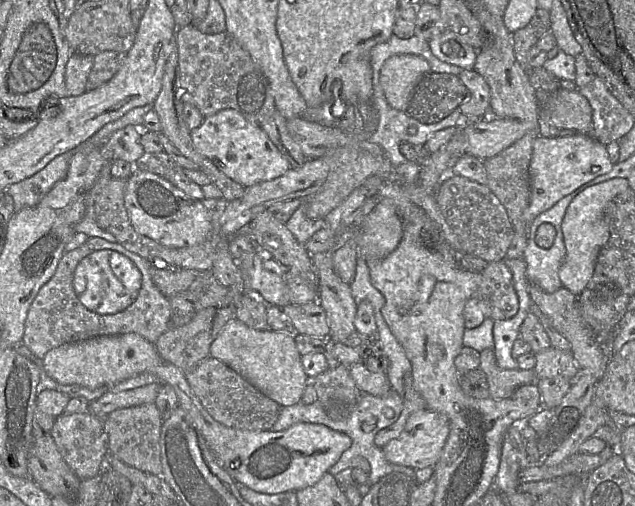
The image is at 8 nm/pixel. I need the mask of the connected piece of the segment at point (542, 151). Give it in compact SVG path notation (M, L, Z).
M587 133L568 136L538 136L533 142L532 158L529 165L531 195L528 207L523 212L525 233L515 231L506 259L523 258L529 240L529 226L535 218L553 207L564 196L598 176L607 174L614 164L610 161L606 145L593 139Z

